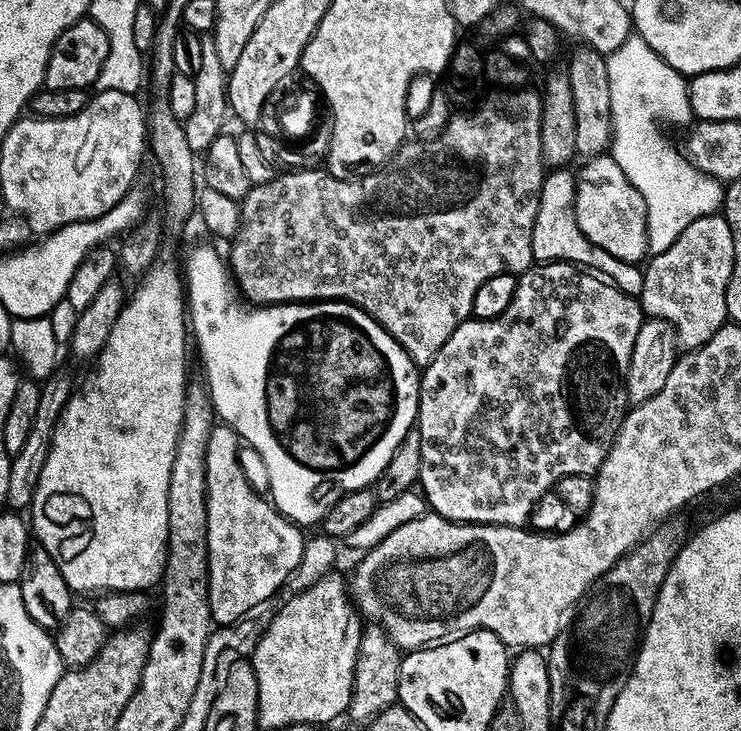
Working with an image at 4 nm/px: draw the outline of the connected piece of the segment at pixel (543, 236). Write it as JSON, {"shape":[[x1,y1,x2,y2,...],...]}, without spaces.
{"shape":[[560,166,545,175,538,202,538,214,534,218,534,230,532,231,533,261,577,265,581,269,591,270,607,278,627,296,639,297,640,291,644,289,643,271,637,265,627,264,614,258,614,254,606,254,602,246,594,246,594,242,590,242,590,238,582,234,576,217,576,176,568,171,567,167]]}

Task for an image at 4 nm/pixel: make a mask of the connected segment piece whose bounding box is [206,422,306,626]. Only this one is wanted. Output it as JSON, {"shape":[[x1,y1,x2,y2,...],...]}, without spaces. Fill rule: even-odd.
{"shape":[[217,422,212,425,212,433,210,434,210,442,206,446,206,462,208,463,208,605,212,611,212,619,217,625,230,625,238,620,244,619,244,616,254,610,254,606,258,602,272,600,275,592,278,593,283,589,284,584,288,581,288,575,294,570,294,566,298,566,298,562,302,558,302,550,304,549,305,533,300,532,301,529,288,520,276,509,271,499,259,496,252,489,252,484,248,481,248,476,244,473,244,468,239,464,240,448,242,449,242,441,240,435,233,431,229,424]]}

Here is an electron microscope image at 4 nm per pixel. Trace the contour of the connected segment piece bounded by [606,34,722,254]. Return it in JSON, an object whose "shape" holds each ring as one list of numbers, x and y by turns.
{"shape":[[629,35,618,50,607,53,610,74,612,143,610,155,646,202,648,251,666,250,694,222,713,215,722,204,721,181,699,172,695,164,664,137,660,124,687,125,693,119,685,77,673,70,640,36]]}

